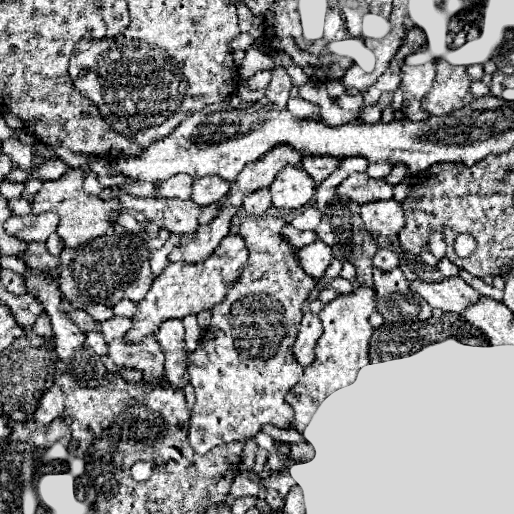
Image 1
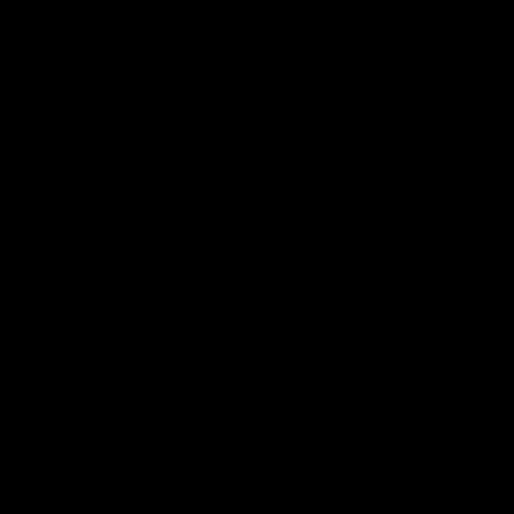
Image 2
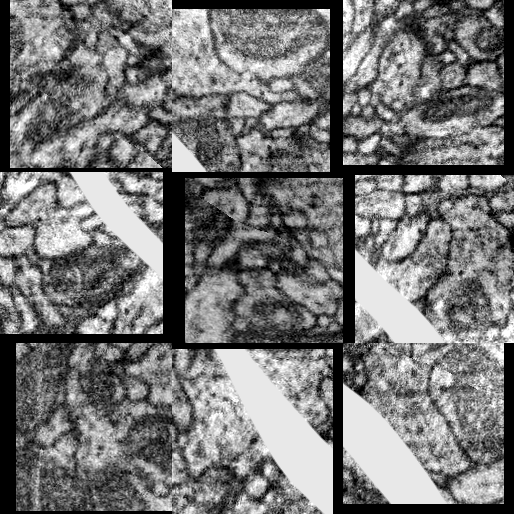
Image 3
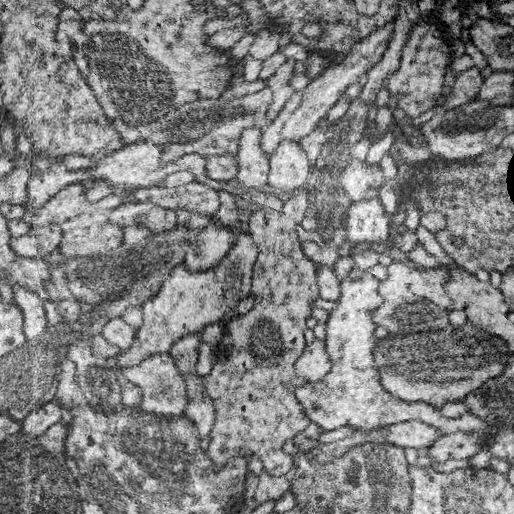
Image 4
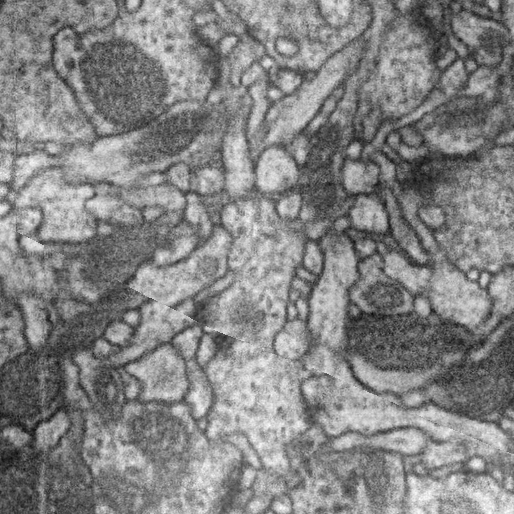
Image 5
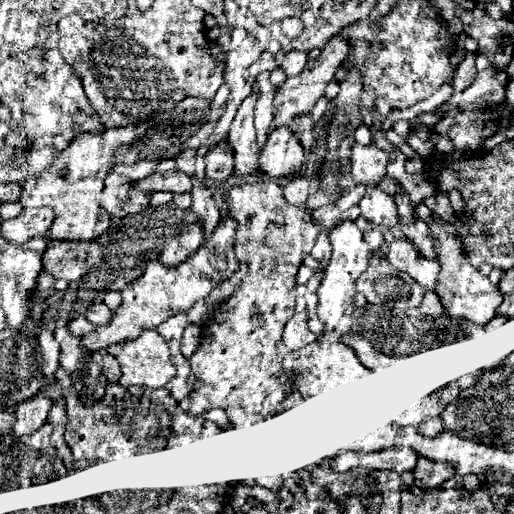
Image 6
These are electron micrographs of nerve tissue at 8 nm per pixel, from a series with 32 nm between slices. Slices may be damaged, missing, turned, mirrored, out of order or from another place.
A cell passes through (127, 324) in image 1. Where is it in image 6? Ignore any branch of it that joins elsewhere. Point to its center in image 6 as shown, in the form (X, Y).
(99, 315)

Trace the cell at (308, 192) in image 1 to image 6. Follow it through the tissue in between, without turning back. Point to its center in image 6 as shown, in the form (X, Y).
(283, 155)

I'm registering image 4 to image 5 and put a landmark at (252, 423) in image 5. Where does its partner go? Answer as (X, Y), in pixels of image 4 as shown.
(253, 432)

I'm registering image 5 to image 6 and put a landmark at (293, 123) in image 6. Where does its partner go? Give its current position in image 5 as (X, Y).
(287, 139)

